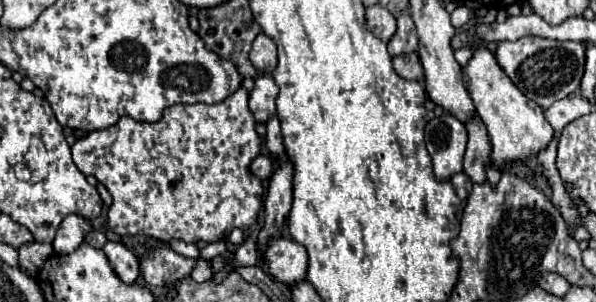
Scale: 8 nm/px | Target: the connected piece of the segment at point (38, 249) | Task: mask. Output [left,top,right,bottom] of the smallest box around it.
[18,241,54,277]

